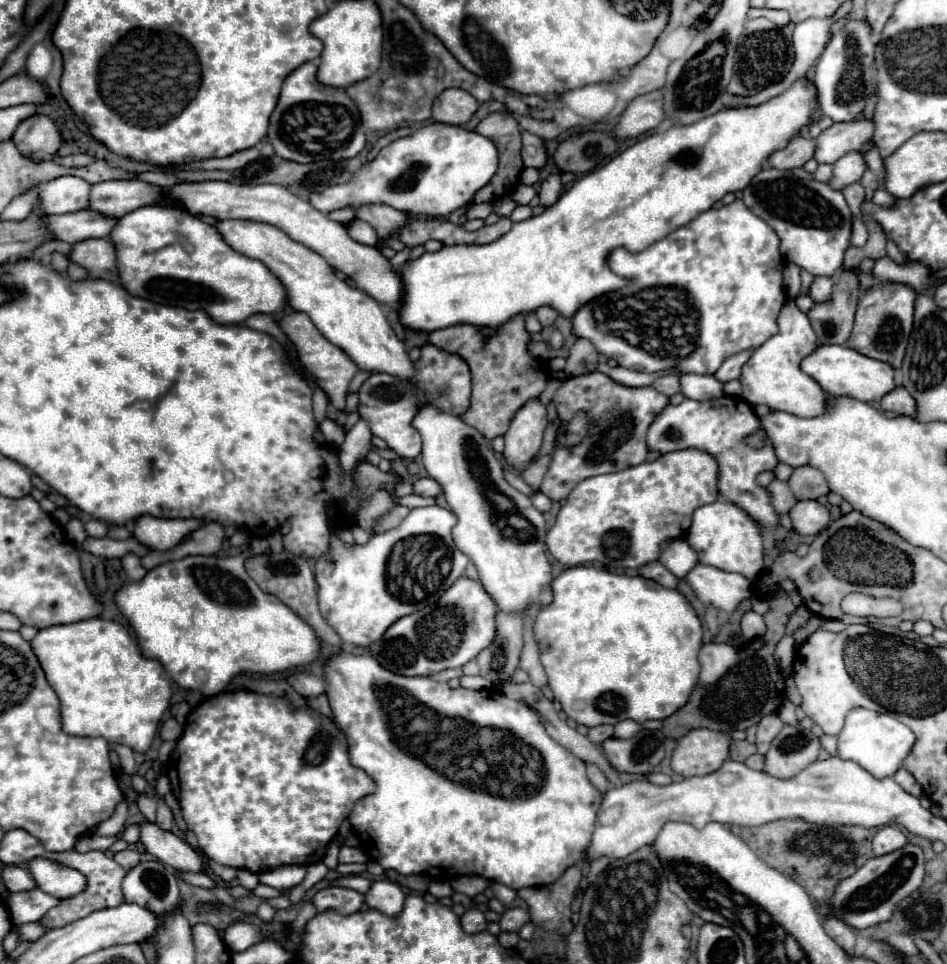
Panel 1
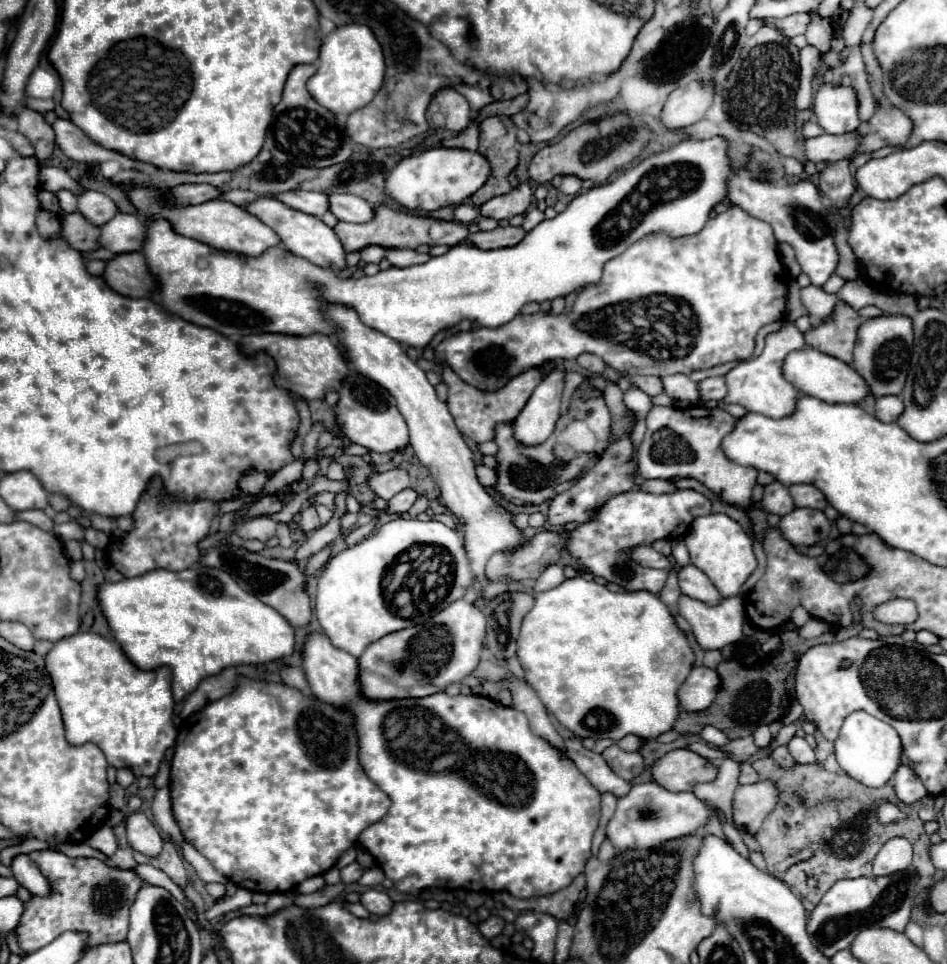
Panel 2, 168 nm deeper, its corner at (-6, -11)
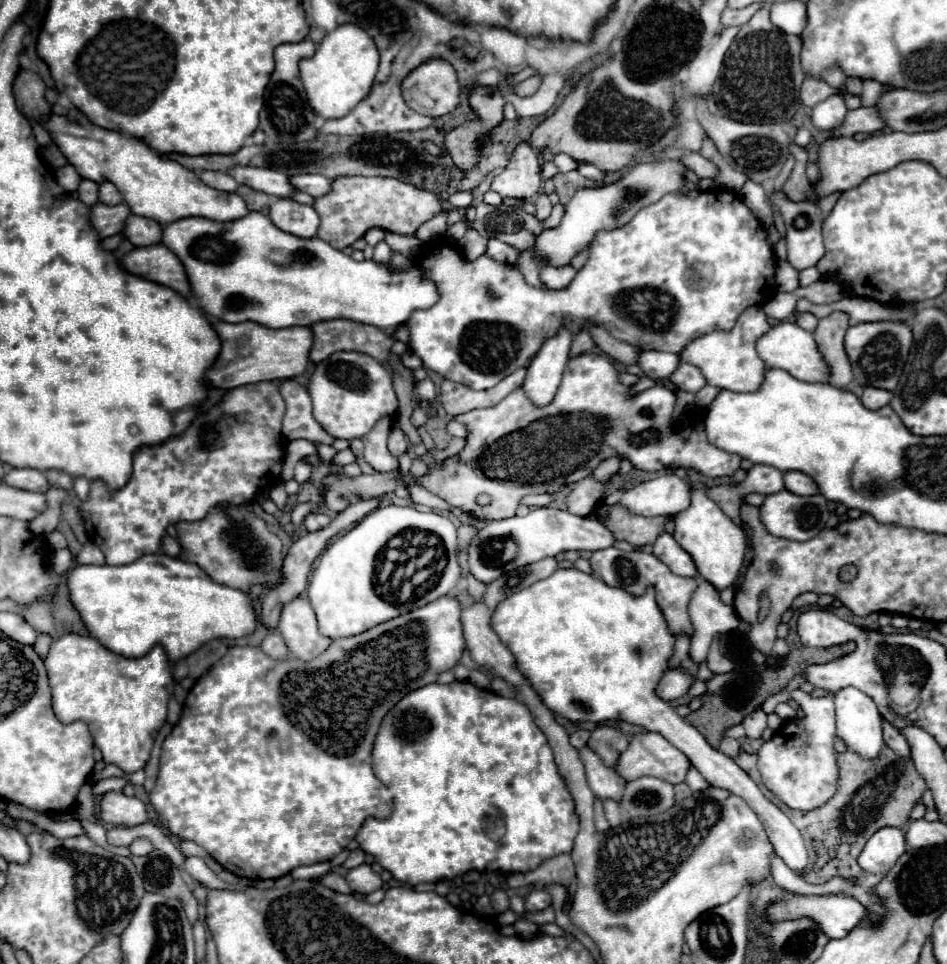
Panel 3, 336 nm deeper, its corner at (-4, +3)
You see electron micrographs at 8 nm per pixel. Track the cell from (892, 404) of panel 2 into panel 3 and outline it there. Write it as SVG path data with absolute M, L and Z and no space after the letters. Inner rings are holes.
M867 386L863 390L863 404L865 408L869 410L877 410L877 408L883 408L891 402L893 398L893 392L889 390L881 390L881 388L873 388L873 386Z

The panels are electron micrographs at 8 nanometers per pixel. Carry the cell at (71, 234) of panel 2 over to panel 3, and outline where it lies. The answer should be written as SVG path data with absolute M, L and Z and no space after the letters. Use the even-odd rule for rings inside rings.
M95 204L89 208L89 220L101 240L119 234L123 230L125 218L129 214L131 214L131 210L127 208L127 204L117 204L117 206Z

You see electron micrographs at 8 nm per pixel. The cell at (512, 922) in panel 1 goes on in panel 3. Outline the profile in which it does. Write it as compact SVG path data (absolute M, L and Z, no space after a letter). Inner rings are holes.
M533 890L525 900L527 912L539 912L551 906L551 894L547 890Z

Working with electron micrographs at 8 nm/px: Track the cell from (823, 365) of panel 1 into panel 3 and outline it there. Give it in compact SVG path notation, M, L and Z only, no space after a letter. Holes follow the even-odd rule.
M783 322L783 324L773 326L761 340L757 340L757 352L759 352L761 360L767 364L767 368L781 368L803 382L825 384L831 378L831 368L829 368L827 360L823 358L823 354L819 352L819 346L815 344L813 334L799 328L797 324Z

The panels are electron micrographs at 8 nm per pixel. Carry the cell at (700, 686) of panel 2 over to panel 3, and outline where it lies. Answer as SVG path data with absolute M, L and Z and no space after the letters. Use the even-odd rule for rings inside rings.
M677 666L677 668L671 668L665 672L665 676L659 682L657 694L663 700L677 700L677 698L683 698L685 694L689 694L693 684L695 684L693 676Z

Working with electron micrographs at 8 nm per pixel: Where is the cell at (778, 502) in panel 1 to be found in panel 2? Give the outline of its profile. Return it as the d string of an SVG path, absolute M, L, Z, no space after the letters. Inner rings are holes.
M771 482L765 486L765 494L761 498L761 508L765 512L785 516L795 508L795 504L793 504L793 498L791 498L787 486L783 486L781 482Z

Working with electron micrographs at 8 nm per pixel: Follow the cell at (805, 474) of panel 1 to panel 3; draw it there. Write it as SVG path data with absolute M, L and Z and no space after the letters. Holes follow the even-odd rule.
M785 472L785 488L793 494L799 494L799 496L813 496L819 492L817 484L813 482L813 478L809 478L807 474L803 472Z

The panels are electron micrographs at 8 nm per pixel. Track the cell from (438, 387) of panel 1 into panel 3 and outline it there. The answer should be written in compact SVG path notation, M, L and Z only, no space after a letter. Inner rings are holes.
M335 352L315 366L309 394L313 400L315 420L335 438L363 438L383 416L395 416L397 394L389 372L369 354L361 352Z

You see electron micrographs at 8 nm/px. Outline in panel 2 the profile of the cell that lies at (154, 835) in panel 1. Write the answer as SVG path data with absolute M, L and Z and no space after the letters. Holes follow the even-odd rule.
M131 812L125 818L125 830L127 830L127 840L133 850L145 856L157 856L161 852L163 838L157 826L145 814Z

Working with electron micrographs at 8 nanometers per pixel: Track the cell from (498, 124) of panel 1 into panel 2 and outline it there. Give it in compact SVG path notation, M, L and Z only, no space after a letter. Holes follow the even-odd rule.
M489 116L489 118L479 122L479 148L477 148L477 152L483 154L489 160L491 174L489 174L487 182L471 196L475 206L481 206L483 202L487 202L495 196L507 194L511 190L511 184L509 184L507 176L509 176L509 172L513 172L513 168L519 162L519 142L517 142L515 132L517 132L517 126L507 116Z

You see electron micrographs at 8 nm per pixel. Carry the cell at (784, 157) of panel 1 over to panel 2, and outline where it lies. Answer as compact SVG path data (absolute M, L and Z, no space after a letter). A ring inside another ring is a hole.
M851 132L851 134L841 134L841 136L833 136L833 134L821 134L817 138L809 138L805 140L805 152L807 158L813 162L835 162L835 160L845 160L851 158L857 148L859 148L859 134Z

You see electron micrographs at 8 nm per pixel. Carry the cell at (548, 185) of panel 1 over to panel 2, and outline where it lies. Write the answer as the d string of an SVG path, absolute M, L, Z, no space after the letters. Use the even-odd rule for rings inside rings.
M565 176L559 188L563 194L571 194L571 192L579 192L581 190L581 178L575 176Z

